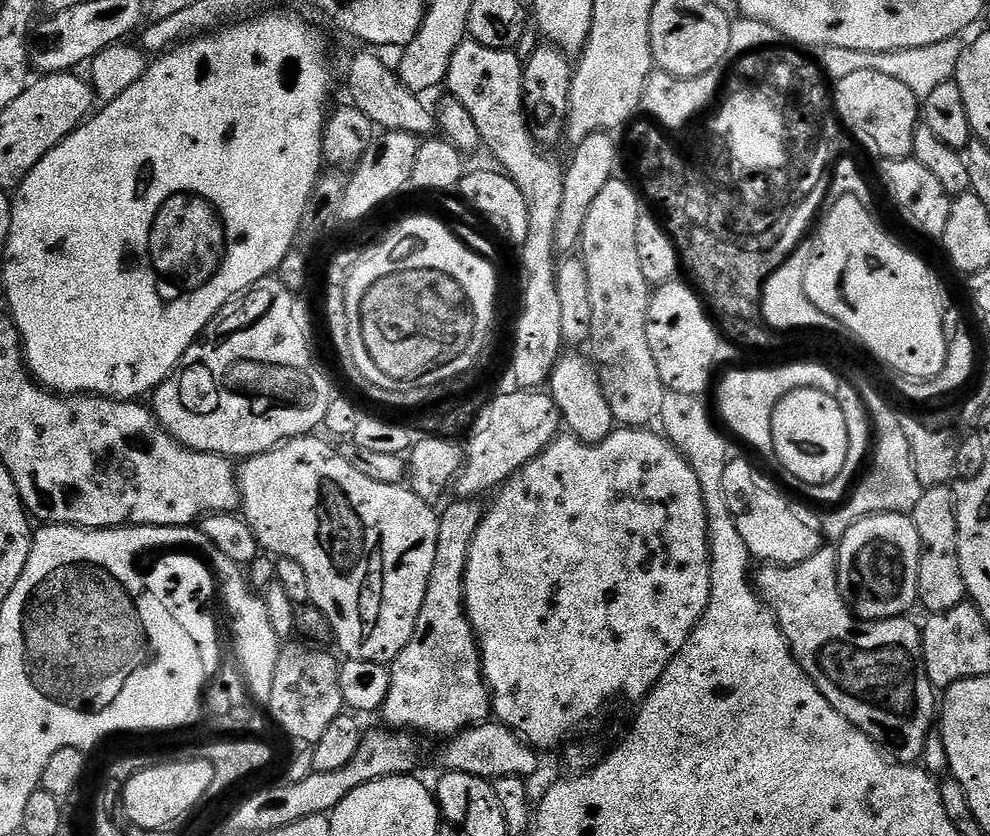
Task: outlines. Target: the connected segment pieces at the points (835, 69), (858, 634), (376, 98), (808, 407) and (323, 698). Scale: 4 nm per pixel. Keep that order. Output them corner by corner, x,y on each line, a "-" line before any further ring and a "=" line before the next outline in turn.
955,36
946,38
942,42
933,42
930,46
918,46
910,50
893,52
859,52
842,50
842,46
830,46
815,49
814,60
819,67
820,64
824,67
825,74
830,78
829,81
841,80
849,74
855,74
858,70
875,70
877,74
887,74
889,78
904,83
910,89
910,94
914,94
916,99
922,102
938,86
942,86
942,82
956,79
958,62
966,47
965,41
962,41
960,36
=
822,546
813,556
806,558
806,562
802,562
801,564
761,567
764,569
758,574
755,573
754,587
760,599
775,614
782,634
788,639
788,643
792,645
794,658
800,663
804,673
812,679
814,686
818,686
818,690
826,698
826,702
830,702
830,706
834,706
834,710
838,710
838,714
842,714
842,718
849,720
859,732
864,732
869,736
895,763
915,765
924,755
926,738
933,732
934,721
938,716
938,692
937,689
933,688
928,675
924,673
924,646
922,643
921,629
918,627
918,624
916,628
915,622
908,620
909,618
905,618
904,616
895,616
893,620
865,620
863,622
853,616
852,611
848,609
848,603
842,598
840,587
838,586
836,554
837,549
835,547
=
360,50
348,64
348,92
351,103
356,105
366,118
370,118
377,129
390,132
405,132
417,138
428,138
437,131
438,120
423,104
421,97
400,83
400,77
379,60
372,50
=
794,390
778,402
772,419
772,437
776,456
803,484
825,484
838,474
846,463
848,432
846,418
835,396
822,390
=
295,642
287,643
275,664
274,683
271,686
269,717
298,743
315,746
326,727
344,710
339,661
322,651

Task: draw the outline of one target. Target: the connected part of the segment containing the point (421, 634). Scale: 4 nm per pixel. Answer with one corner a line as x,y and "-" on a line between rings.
460,498
455,502
457,504
439,513
438,550
434,554
434,570
430,570
430,582
426,586
422,610
416,619
416,629
410,642
406,642
402,654
398,654
390,665
390,690
386,694
382,717
389,724
385,725
392,730
425,732
428,736
451,738
468,728
485,723
492,711
488,685
484,683
484,669
480,666
480,646
472,634
468,616
464,613
464,571
468,551
485,509
479,508
476,505
479,503
472,498

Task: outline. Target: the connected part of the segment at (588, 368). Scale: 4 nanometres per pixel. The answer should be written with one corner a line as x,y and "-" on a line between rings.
561,355
560,361
554,366
550,377
550,395
554,398
561,421
567,431
584,444
602,442
614,431
614,421
610,402
606,402
604,391
600,385
600,373
587,355

